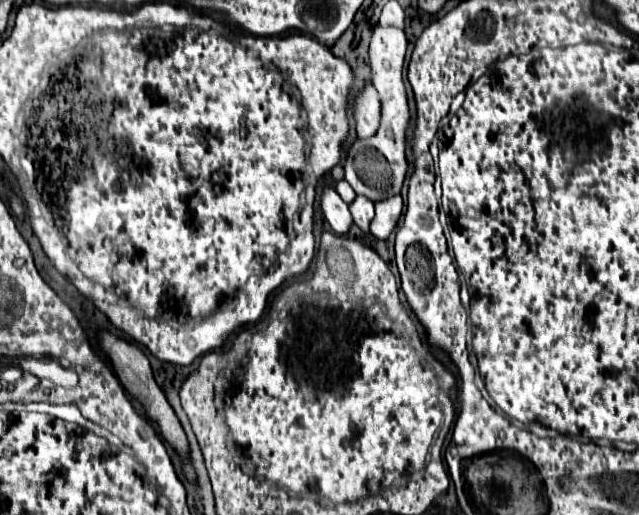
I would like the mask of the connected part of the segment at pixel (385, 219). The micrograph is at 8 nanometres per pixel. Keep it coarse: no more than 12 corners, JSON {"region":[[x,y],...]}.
{"region":[[402,198],[376,202],[370,232],[386,240],[402,214]]}

